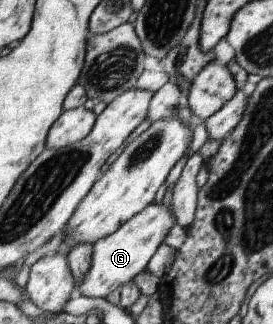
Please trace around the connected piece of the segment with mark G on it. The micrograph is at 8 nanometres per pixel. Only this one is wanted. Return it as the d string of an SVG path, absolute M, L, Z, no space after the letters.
M162 202L148 204L136 216L132 216L124 224L120 224L110 236L104 236L91 244L90 268L88 268L86 276L78 284L75 284L75 289L82 296L104 300L118 286L132 281L138 273L145 272L148 260L156 252L158 246L163 243L168 230L174 225L176 222L174 222L170 204L168 206Z

